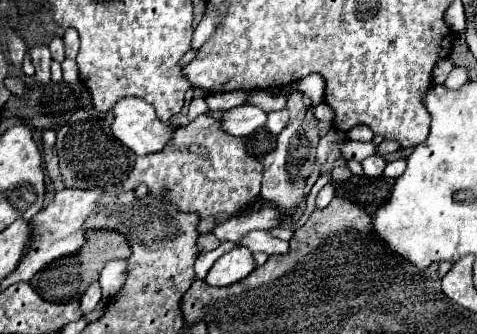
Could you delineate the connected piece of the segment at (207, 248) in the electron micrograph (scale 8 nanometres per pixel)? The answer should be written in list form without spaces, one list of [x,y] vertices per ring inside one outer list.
[[[207,233],[200,235],[197,240],[197,248],[200,253],[210,252],[220,245],[220,241],[212,235],[212,233]]]

